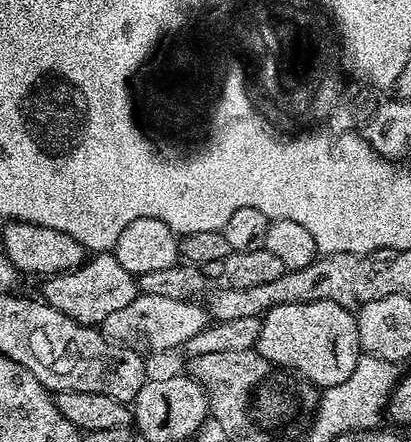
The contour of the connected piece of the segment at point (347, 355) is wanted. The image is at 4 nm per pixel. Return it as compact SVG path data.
M306 302L305 304L274 306L264 313L260 321L260 337L255 349L277 368L283 368L303 378L320 390L338 386L338 382L346 382L346 378L354 374L354 366L360 361L362 355L355 315L349 309L338 306L334 302Z

